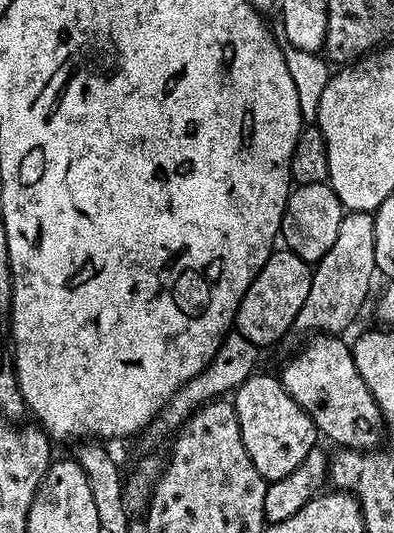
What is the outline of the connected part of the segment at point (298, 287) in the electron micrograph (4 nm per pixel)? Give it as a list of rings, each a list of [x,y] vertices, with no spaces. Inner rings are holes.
[[[285,249],[271,251],[268,261],[260,273],[256,273],[252,285],[248,285],[248,293],[244,293],[240,301],[236,320],[237,334],[248,337],[248,341],[252,341],[259,349],[266,349],[280,342],[286,334],[291,334],[304,301],[308,301],[311,274],[311,264],[296,257],[296,253]]]

